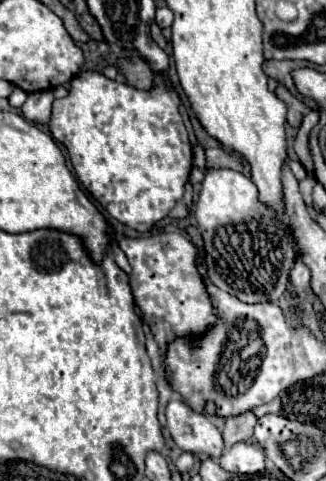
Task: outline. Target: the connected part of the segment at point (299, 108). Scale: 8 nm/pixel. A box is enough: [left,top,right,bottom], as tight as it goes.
[276,85,310,127]

